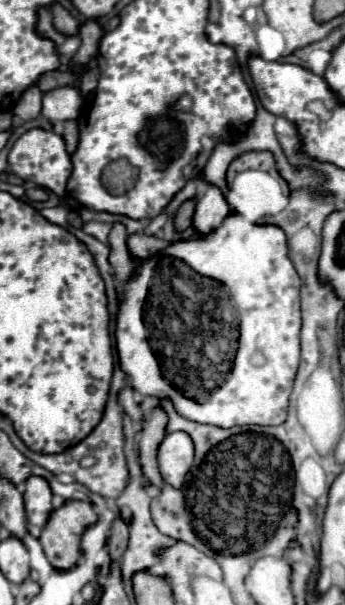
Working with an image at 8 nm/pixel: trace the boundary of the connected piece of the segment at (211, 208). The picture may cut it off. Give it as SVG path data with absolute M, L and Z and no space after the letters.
M209 186L205 196L197 202L197 210L193 216L193 228L197 232L197 236L207 236L213 230L217 230L217 226L221 226L221 222L229 216L229 206L221 194L221 190L217 186Z

